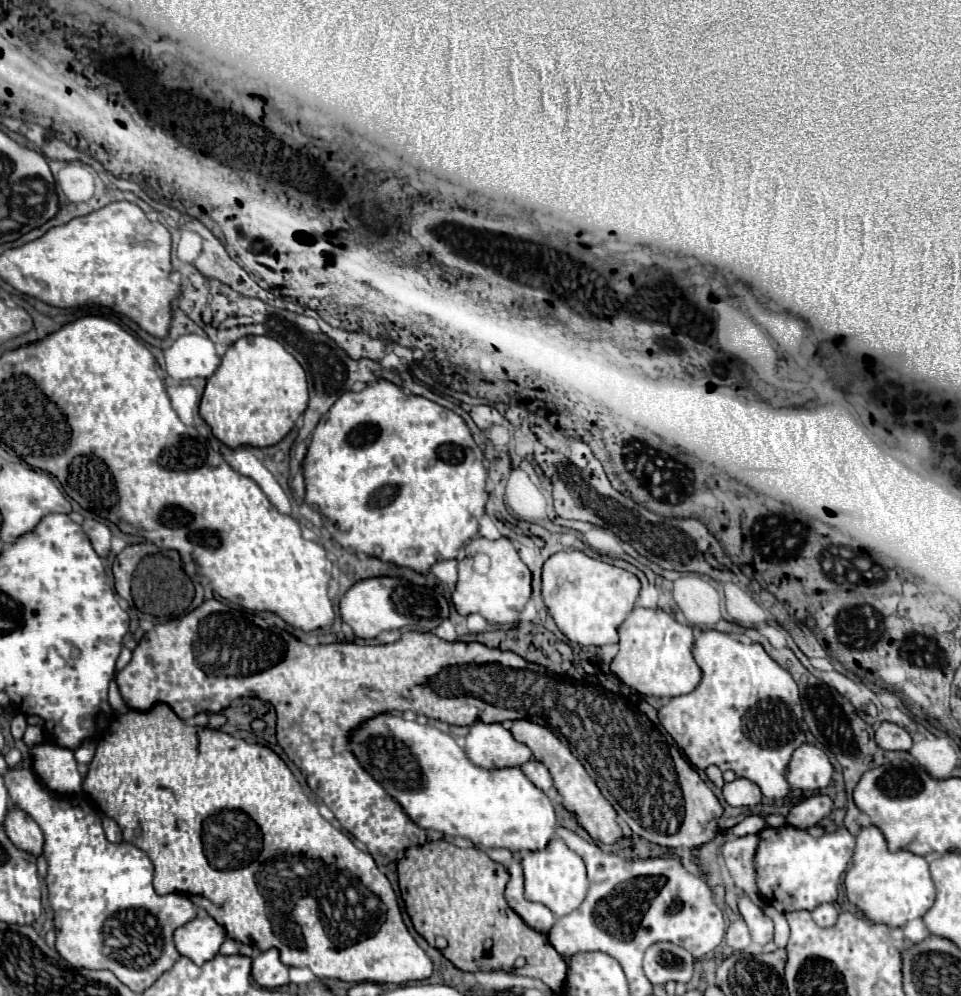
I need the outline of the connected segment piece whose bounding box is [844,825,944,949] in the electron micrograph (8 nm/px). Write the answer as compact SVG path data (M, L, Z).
M862 827L856 835L856 849L852 867L846 873L844 885L850 903L854 903L872 923L900 927L904 933L906 949L926 941L932 933L924 925L924 913L936 903L936 885L932 881L930 863L944 853L914 855L910 851L890 853L884 835L874 827Z

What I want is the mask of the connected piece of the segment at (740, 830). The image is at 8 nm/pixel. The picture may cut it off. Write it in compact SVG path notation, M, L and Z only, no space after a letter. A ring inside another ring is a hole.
M748 815L746 819L736 824L736 827L730 829L728 833L734 833L738 837L742 837L742 835L754 835L754 833L758 833L762 829L762 825L766 827L766 823L762 823L762 817Z

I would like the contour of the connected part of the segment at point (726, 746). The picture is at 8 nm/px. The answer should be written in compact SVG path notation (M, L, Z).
M702 631L694 641L694 659L702 669L700 685L688 693L674 697L658 711L660 723L672 735L672 739L684 749L690 763L698 769L716 765L722 771L734 771L738 777L754 781L762 795L768 799L782 799L790 793L790 785L784 777L784 769L794 753L806 739L802 731L802 705L798 697L796 681L786 669L782 669L760 643L744 645L720 631Z

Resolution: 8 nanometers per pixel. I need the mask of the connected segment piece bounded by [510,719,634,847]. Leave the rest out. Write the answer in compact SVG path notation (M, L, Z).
M526 719L514 721L510 731L512 731L516 741L520 741L520 743L524 743L532 749L536 761L542 761L550 769L554 787L558 789L558 793L562 797L562 807L566 811L574 813L578 825L584 827L592 839L596 839L600 843L606 843L606 845L614 845L614 843L618 843L620 847L632 847L634 845L634 841L622 833L622 827L616 821L616 809L600 793L598 785L586 773L584 765L570 753L570 749L564 743L560 743L560 739L552 731L548 731L546 727L540 727L532 721L526 721Z

